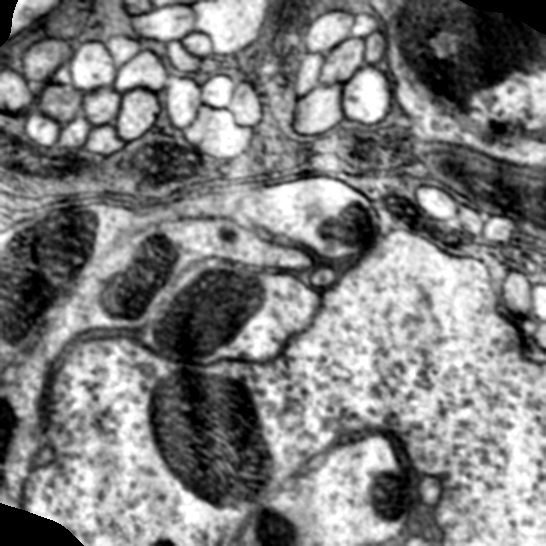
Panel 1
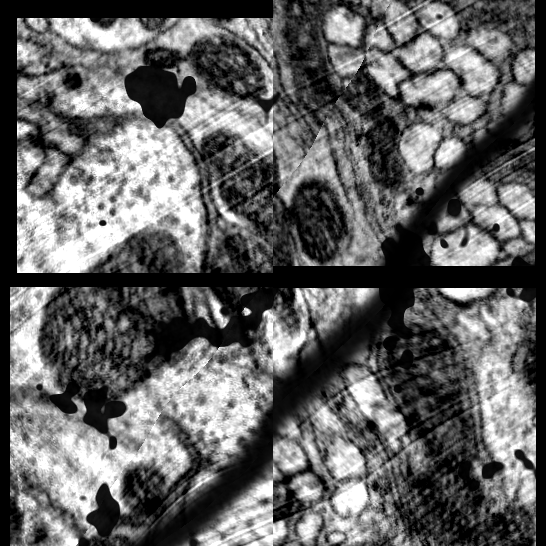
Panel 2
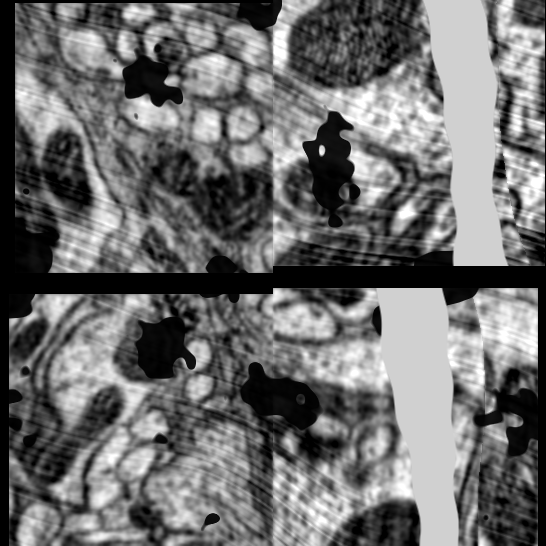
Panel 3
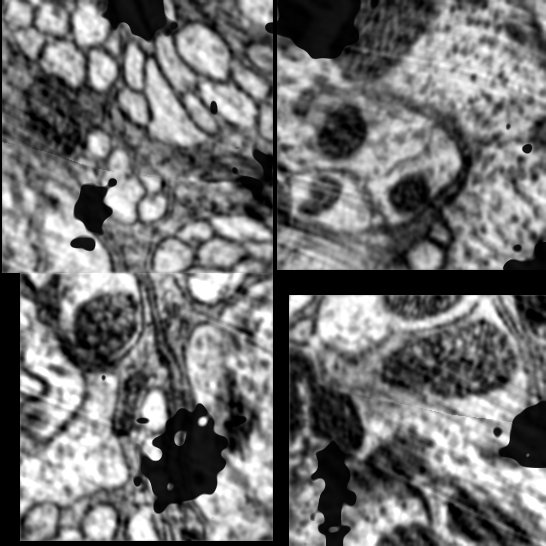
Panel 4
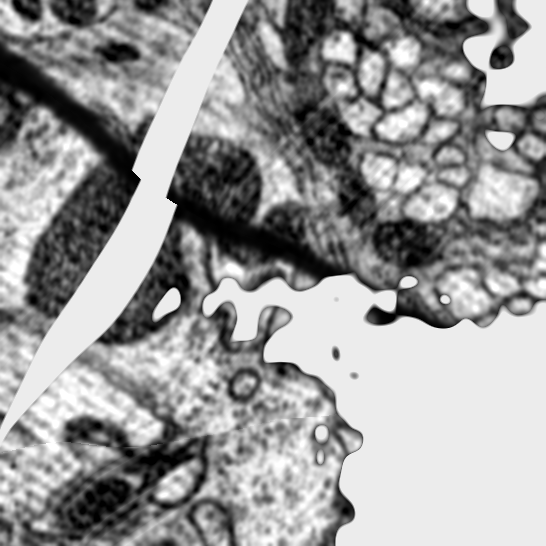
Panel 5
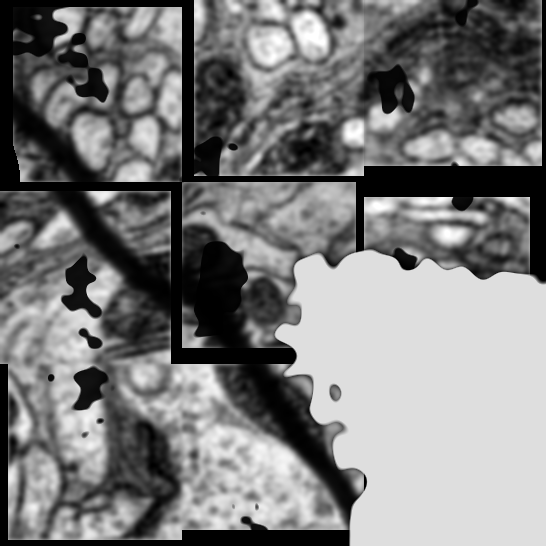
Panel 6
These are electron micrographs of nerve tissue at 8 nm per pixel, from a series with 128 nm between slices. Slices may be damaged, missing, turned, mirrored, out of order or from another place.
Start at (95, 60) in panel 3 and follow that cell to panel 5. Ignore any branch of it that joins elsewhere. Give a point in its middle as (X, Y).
(274, 45)

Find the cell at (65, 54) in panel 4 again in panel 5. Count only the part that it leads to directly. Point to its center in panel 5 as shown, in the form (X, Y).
(407, 124)

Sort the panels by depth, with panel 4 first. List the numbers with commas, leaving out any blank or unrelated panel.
4, 1, 2, 5, 6, 3

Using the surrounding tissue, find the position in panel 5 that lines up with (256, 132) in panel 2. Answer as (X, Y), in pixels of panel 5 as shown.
(217, 133)

